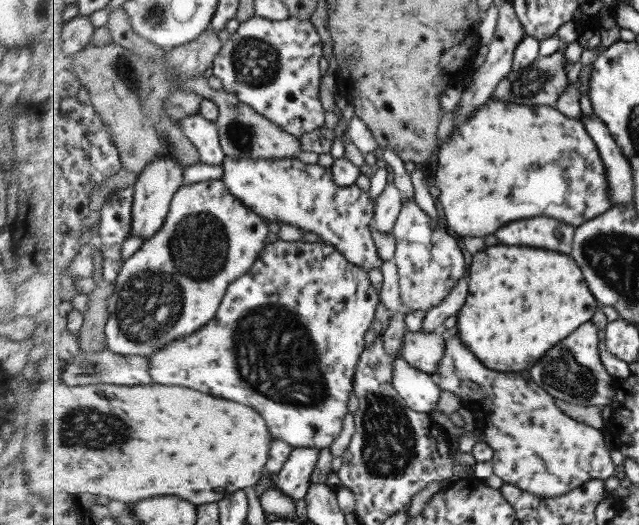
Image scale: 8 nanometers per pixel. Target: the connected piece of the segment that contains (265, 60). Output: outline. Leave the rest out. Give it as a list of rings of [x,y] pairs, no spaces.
[[[255,16],[242,22],[237,32],[227,40],[214,60],[212,70],[227,92],[235,94],[242,102],[249,103],[259,111],[259,114],[267,116],[271,122],[275,122],[289,134],[301,138],[325,126],[325,108],[319,98],[321,78],[323,78],[319,60],[323,58],[323,54],[325,54],[325,44],[310,19],[299,20],[296,17],[289,17],[284,21],[276,21]]]

